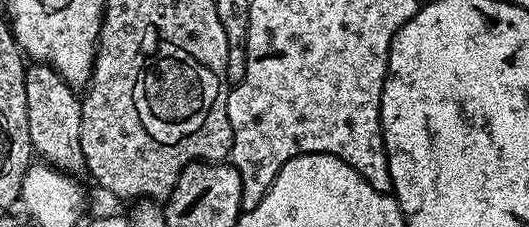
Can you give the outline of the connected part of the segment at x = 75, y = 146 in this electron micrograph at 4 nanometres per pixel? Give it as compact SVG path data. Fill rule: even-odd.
M35 62L25 74L25 106L29 114L29 138L31 147L39 152L44 161L71 174L82 173L87 167L81 152L81 114L83 106L76 89L61 78L61 74L50 64Z

